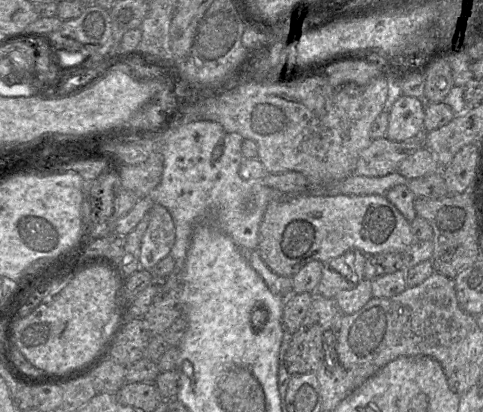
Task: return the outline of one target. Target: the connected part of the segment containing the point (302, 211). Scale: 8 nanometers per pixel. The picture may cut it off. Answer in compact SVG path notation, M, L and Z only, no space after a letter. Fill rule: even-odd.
M300 194L284 195L281 200L274 200L269 203L264 213L259 228L259 238L256 250L260 254L265 264L277 275L284 277L293 277L300 269L311 261L327 262L333 258L339 257L349 250L357 250L368 255L380 253L402 253L414 243L414 236L411 232L410 222L399 212L399 210L387 200L385 195L344 195L344 194Z

